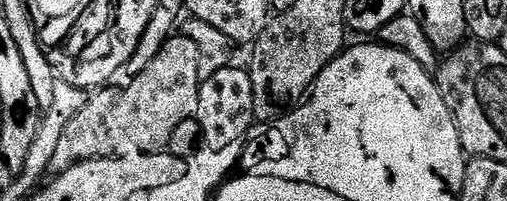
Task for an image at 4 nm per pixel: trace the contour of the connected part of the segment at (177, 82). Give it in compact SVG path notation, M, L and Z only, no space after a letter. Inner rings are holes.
M174 34L169 41L155 54L155 62L143 70L143 74L132 77L122 88L105 86L94 91L86 99L83 110L63 126L63 134L59 134L59 143L55 149L55 158L51 158L49 172L56 174L66 172L71 166L83 163L84 160L108 160L119 156L128 156L138 151L137 144L141 144L140 151L145 154L157 154L168 149L171 134L175 134L179 122L196 117L199 90L202 78L199 74L199 46L191 42L184 34Z

